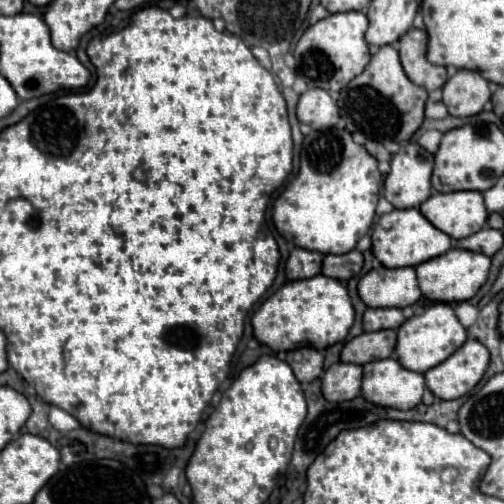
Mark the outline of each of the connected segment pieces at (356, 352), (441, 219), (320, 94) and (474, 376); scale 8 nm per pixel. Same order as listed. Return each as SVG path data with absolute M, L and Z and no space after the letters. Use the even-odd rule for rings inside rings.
M394 329L362 333L344 345L344 349L340 353L340 361L366 365L376 359L392 357L394 347L396 347L396 331Z
M480 191L434 193L420 205L424 217L452 239L464 239L482 229L488 211Z
M308 89L302 93L296 115L300 123L310 125L312 129L334 127L340 119L336 101L324 89Z
M468 339L454 355L444 363L428 369L424 373L428 389L440 399L458 399L468 393L484 375L490 363L488 349L476 341Z

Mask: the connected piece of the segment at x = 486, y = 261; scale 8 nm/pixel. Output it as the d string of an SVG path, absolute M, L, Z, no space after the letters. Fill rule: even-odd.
M452 247L448 253L440 255L436 259L430 259L426 263L420 263L416 267L420 291L422 291L424 297L428 297L432 301L442 301L442 303L468 301L486 283L490 265L492 265L492 259L488 255L484 255L484 253L474 253L474 251L468 251L468 249Z

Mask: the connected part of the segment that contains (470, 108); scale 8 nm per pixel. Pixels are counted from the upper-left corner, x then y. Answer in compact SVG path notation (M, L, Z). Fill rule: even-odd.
M460 69L442 87L442 103L454 117L470 117L490 101L490 83L478 71Z

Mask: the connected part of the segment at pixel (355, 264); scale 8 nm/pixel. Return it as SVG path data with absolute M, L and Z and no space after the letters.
M352 249L350 253L344 255L326 255L322 273L340 281L348 281L350 277L358 275L364 265L364 257L358 249Z

